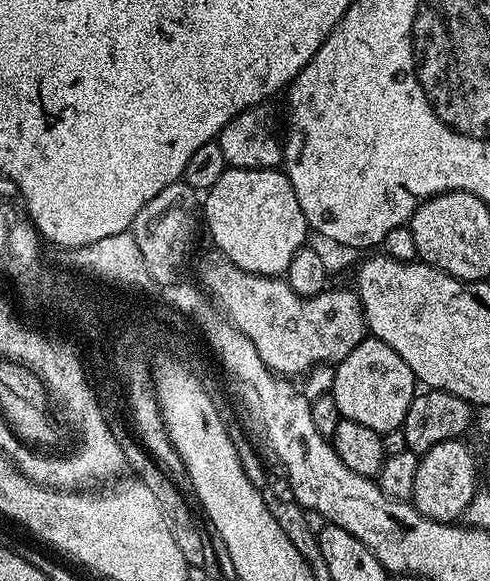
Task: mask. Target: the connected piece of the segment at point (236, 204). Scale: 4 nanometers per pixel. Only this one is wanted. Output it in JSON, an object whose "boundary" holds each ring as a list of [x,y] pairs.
{"boundary":[[[229,168],[221,176],[221,180],[217,180],[217,184],[213,184],[213,188],[206,191],[205,197],[201,202],[201,218],[205,223],[205,230],[211,233],[211,238],[215,241],[214,249],[218,253],[224,254],[229,260],[233,260],[233,264],[237,264],[237,268],[245,268],[245,272],[253,272],[254,274],[263,274],[266,278],[286,275],[289,268],[289,260],[293,260],[293,256],[297,256],[297,252],[308,241],[309,227],[305,220],[305,212],[301,212],[301,204],[297,204],[297,192],[293,192],[293,184],[289,184],[286,174],[282,169],[274,170],[237,170]]]}

